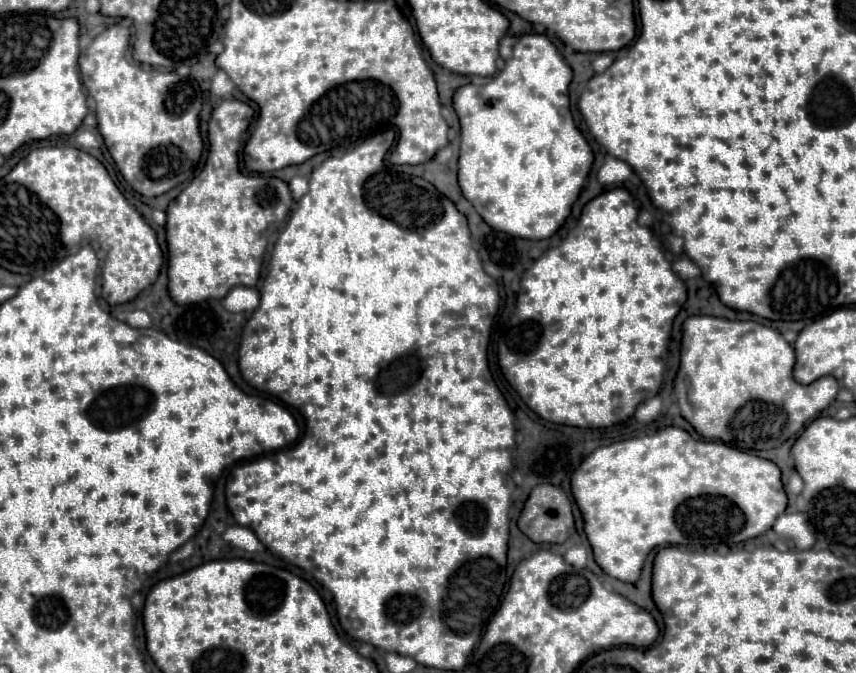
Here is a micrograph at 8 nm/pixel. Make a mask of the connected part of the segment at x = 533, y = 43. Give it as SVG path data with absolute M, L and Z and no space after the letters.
M523 35L515 49L513 49L513 57L505 61L505 67L499 71L499 75L495 75L487 85L465 85L465 87L459 87L455 91L455 97L453 97L453 105L455 105L455 111L457 111L457 117L461 121L461 155L459 155L459 185L461 185L461 191L465 195L465 199L475 207L475 211L483 217L483 221L493 227L495 231L501 231L501 233L507 233L511 237L519 237L519 239L533 239L533 241L539 241L539 239L547 239L551 237L563 223L565 219L569 217L571 213L571 207L573 203L577 201L581 189L583 189L583 183L585 183L585 177L589 175L591 171L591 165L593 165L593 151L589 147L589 143L585 141L585 137L581 135L581 131L573 125L573 119L569 121L563 121L561 119L561 109L569 109L569 83L573 79L573 71L571 67L565 63L565 59L561 57L561 53L557 51L557 47L545 37L545 35Z

